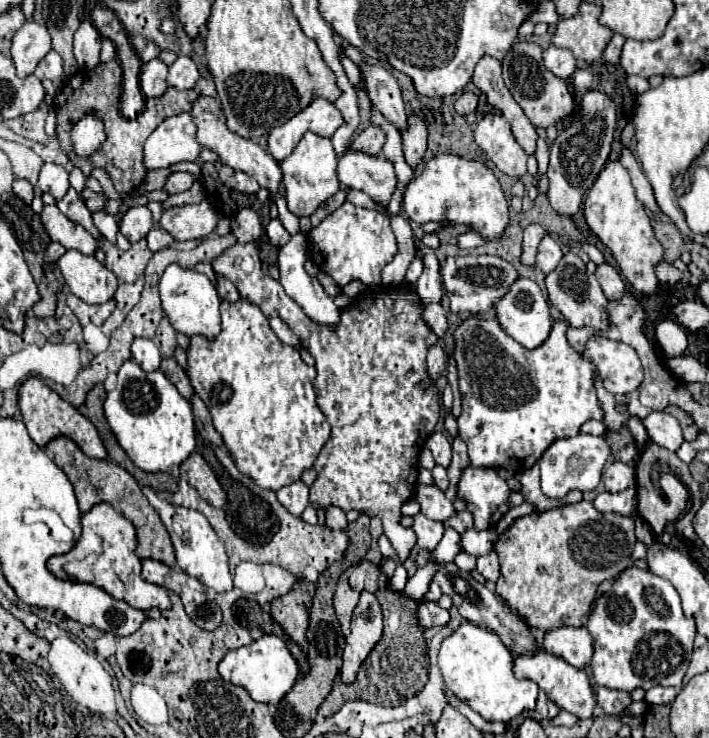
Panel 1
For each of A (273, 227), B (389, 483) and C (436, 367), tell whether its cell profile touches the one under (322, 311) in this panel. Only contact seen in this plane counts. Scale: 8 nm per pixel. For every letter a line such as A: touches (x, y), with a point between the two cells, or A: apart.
A: touches (286, 242)
B: touches (305, 312)
C: apart

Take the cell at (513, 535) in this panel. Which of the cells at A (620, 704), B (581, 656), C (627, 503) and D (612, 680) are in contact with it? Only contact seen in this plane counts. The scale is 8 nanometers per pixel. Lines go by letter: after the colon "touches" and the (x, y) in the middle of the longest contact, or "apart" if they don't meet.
A: apart
B: touches (565, 625)
C: touches (609, 512)
D: touches (623, 571)

